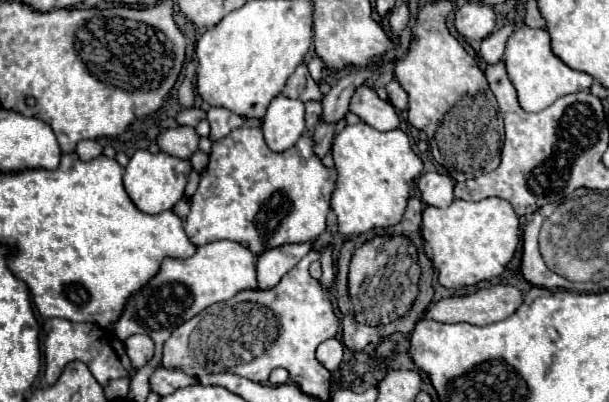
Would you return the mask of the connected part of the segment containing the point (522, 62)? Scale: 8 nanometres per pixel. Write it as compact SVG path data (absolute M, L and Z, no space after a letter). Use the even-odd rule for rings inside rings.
M517 27L505 45L505 69L511 79L511 83L517 89L519 105L525 111L539 113L551 103L555 103L559 97L569 93L579 93L591 87L593 77L587 73L579 73L571 67L567 67L557 55L551 53L551 39L545 29L531 29L531 27Z

